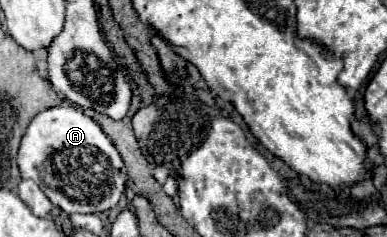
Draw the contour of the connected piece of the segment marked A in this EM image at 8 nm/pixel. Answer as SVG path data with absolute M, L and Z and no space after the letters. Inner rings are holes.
M67 103L35 115L21 139L17 165L21 177L33 179L67 215L109 211L125 193L127 171L115 145L83 109Z

